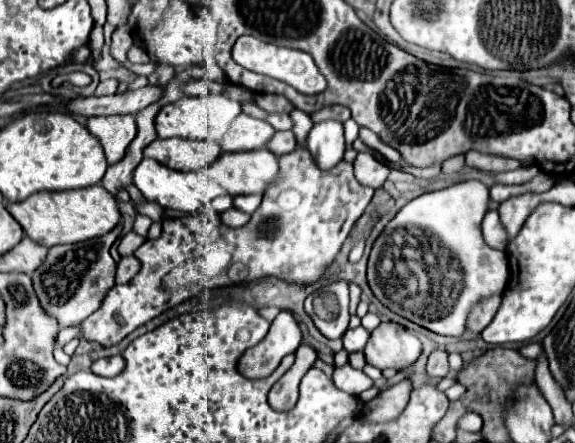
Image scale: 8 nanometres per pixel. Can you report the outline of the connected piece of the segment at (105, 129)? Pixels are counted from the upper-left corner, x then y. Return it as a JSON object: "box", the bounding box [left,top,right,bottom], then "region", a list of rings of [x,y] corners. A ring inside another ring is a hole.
{"box":[88,114,138,164],"region":[[[132,114],[88,118],[88,130],[100,140],[108,164],[116,164],[122,156],[126,156],[126,148],[138,132]]]}

